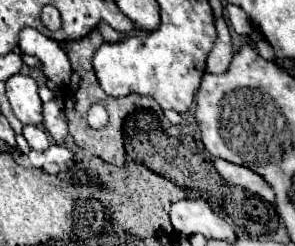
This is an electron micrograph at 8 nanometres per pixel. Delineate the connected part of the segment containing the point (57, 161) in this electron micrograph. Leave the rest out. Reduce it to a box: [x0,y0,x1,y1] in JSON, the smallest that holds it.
[28,143,74,173]

